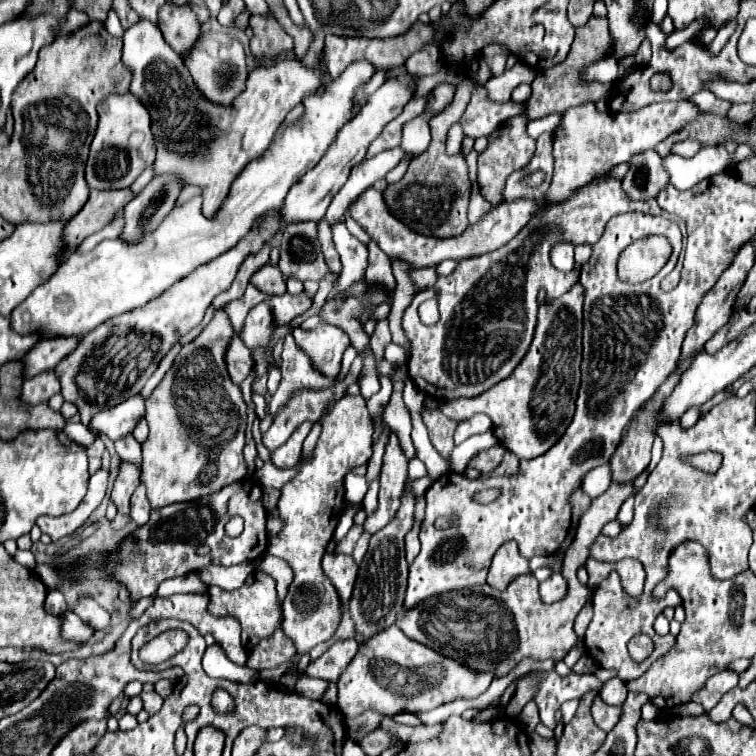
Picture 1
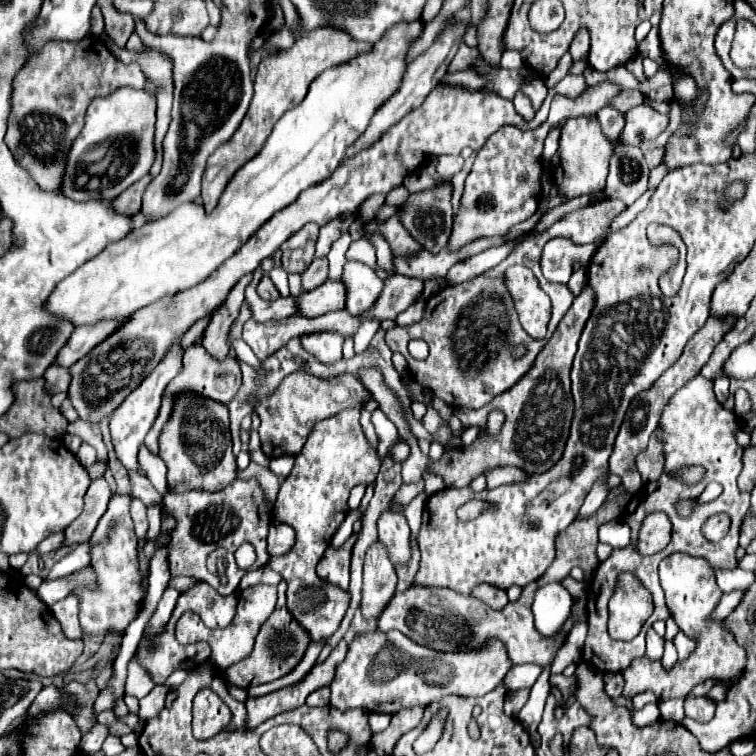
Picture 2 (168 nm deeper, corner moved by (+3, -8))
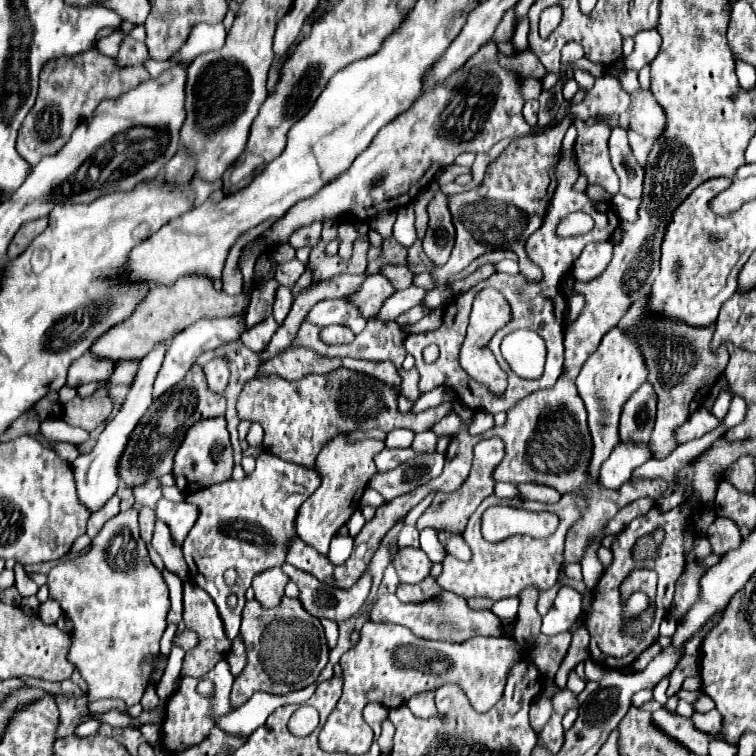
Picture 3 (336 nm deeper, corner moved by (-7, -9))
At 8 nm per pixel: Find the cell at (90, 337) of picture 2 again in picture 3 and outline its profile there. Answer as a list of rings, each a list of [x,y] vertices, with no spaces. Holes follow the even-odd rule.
[[[184,275],[176,279],[172,285],[160,285],[154,293],[146,297],[146,301],[136,309],[136,313],[130,317],[130,321],[120,323],[112,327],[96,345],[92,345],[90,353],[100,353],[100,357],[112,357],[118,359],[140,359],[156,341],[168,341],[180,329],[186,329],[192,325],[192,321],[198,321],[200,317],[232,317],[248,307],[248,295],[240,293],[236,297],[226,295],[224,291],[214,289],[214,281],[210,277],[202,275]]]

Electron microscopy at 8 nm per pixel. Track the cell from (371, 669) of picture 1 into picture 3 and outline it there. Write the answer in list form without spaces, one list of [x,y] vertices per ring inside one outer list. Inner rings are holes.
[[[368,621],[360,631],[360,641],[340,659],[344,669],[344,691],[320,731],[320,747],[324,751],[340,751],[348,755],[366,753],[370,743],[346,743],[364,747],[336,747],[336,739],[352,739],[354,735],[358,739],[362,709],[368,703],[380,703],[386,709],[396,709],[404,705],[408,697],[422,693],[424,689],[436,691],[446,683],[458,683],[476,711],[488,711],[502,697],[508,669],[520,661],[520,655],[522,647],[518,647],[514,639],[506,637],[472,637],[464,643],[444,643],[416,637],[402,625]]]

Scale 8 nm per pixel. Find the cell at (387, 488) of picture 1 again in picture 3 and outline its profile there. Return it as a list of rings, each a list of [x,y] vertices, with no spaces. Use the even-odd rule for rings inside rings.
[[[402,549],[394,555],[394,567],[402,583],[420,583],[428,577],[432,563],[420,549]]]

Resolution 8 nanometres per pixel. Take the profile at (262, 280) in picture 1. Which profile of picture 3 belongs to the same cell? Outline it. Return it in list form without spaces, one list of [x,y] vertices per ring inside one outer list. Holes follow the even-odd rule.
[[[280,287],[278,293],[276,293],[276,301],[274,301],[274,319],[278,325],[282,325],[282,321],[286,319],[290,307],[292,307],[292,291],[286,289],[286,287]]]

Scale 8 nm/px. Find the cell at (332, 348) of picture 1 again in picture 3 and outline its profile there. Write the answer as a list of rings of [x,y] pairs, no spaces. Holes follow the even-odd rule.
[[[328,325],[322,331],[322,341],[324,343],[332,343],[332,345],[352,343],[354,341],[354,333],[344,325]]]

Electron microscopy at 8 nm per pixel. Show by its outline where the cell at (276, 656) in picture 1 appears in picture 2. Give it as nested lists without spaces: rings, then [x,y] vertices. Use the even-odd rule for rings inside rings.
[[[280,580],[276,610],[266,620],[266,624],[260,628],[260,634],[256,636],[256,644],[254,644],[252,654],[248,658],[232,664],[226,670],[228,680],[240,688],[250,688],[256,684],[272,682],[272,680],[288,674],[302,660],[308,644],[310,644],[310,636],[306,636],[306,632],[302,632],[302,626],[286,610],[286,580]]]

